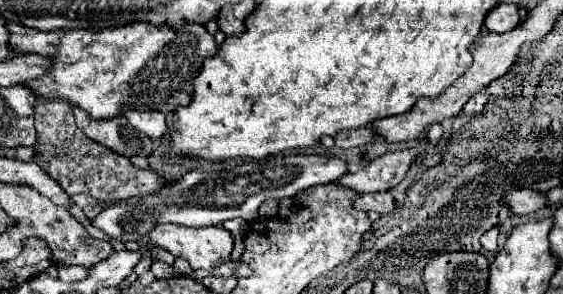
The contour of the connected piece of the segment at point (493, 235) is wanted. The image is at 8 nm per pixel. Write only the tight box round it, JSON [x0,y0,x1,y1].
[480,227,498,253]

